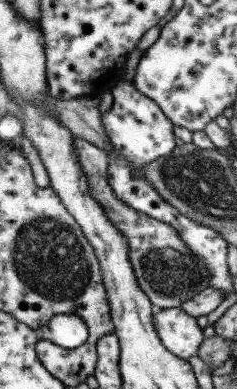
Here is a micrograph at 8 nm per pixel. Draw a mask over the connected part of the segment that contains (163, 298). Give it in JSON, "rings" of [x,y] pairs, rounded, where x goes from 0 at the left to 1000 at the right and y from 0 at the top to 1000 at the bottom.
{"rings":[[[350,355],[316,357],[316,380],[333,396],[333,411],[350,422],[350,437],[384,478],[397,509],[435,524],[451,560],[481,576],[549,635],[549,676],[565,689],[565,710],[582,735],[629,763],[650,797],[700,792],[764,792],[772,779],[814,769],[840,748],[882,735],[882,694],[865,689],[865,674],[840,658],[814,658],[814,648],[789,638],[772,617],[755,612],[747,591],[658,566],[603,545],[570,542],[485,512],[468,491],[451,450],[451,398],[435,378],[418,378]]]}

